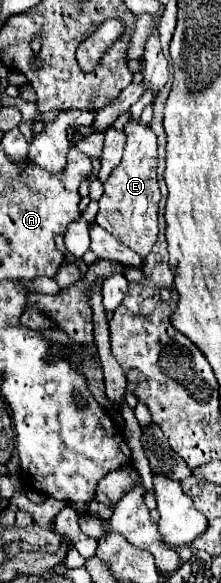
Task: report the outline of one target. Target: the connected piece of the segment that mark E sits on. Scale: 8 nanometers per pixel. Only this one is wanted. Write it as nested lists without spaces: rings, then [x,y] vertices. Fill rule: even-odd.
[[[128,122],[126,128],[126,146],[122,162],[110,172],[108,180],[104,182],[104,194],[98,200],[98,214],[96,224],[110,232],[118,242],[128,244],[140,256],[148,256],[156,236],[158,236],[158,202],[160,190],[156,180],[156,166],[158,166],[158,144],[156,134],[150,126],[140,122]]]

